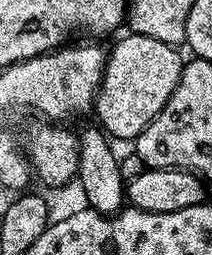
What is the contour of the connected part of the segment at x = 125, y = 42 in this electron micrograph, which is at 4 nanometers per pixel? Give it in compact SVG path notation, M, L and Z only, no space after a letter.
M133 33L126 35L125 39L120 39L113 45L112 51L110 47L107 52L104 61L104 75L100 79L100 87L96 90L94 116L96 115L97 119L95 122L113 140L134 141L140 136L142 129L146 129L146 125L150 125L150 121L154 121L154 117L158 117L158 113L162 111L162 105L166 105L166 101L170 99L170 93L174 93L174 89L178 85L182 58L180 59L178 53L180 51L175 46L164 44L153 37Z

